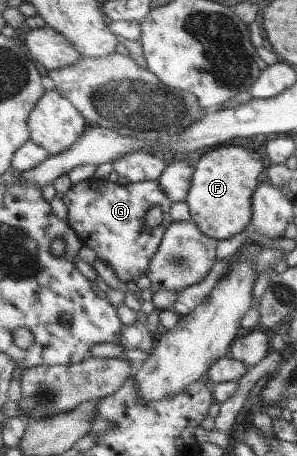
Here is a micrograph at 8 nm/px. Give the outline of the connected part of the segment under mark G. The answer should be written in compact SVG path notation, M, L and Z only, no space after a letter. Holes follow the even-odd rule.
M94 176L72 185L63 194L62 200L68 210L66 220L69 228L74 230L78 240L91 248L98 259L106 261L116 271L116 277L127 284L137 282L156 254L163 234L173 222L169 214L171 200L160 190L157 181L129 182L125 186L116 182L96 179ZM153 206L160 206L163 220L155 228L146 226L146 213Z

